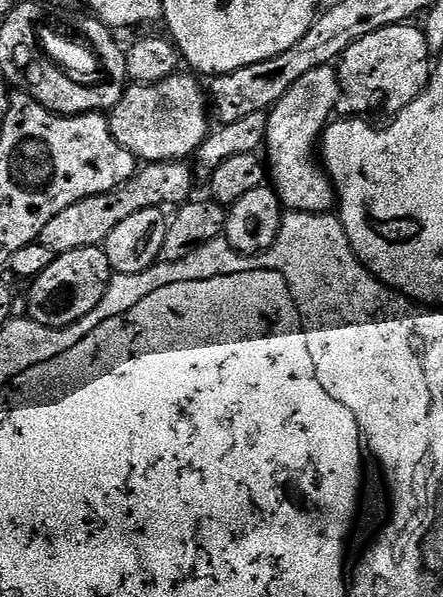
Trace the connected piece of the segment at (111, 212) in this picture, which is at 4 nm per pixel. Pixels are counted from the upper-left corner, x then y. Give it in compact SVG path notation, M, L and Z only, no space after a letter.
M186 161L152 162L136 169L135 175L123 186L113 188L109 192L101 192L97 196L89 196L77 200L77 204L69 204L65 212L57 212L45 228L41 228L37 241L45 244L45 248L53 248L55 255L73 252L77 248L103 246L109 232L133 216L133 212L145 212L145 208L154 210L176 204L183 204L192 197L191 182L193 170Z

